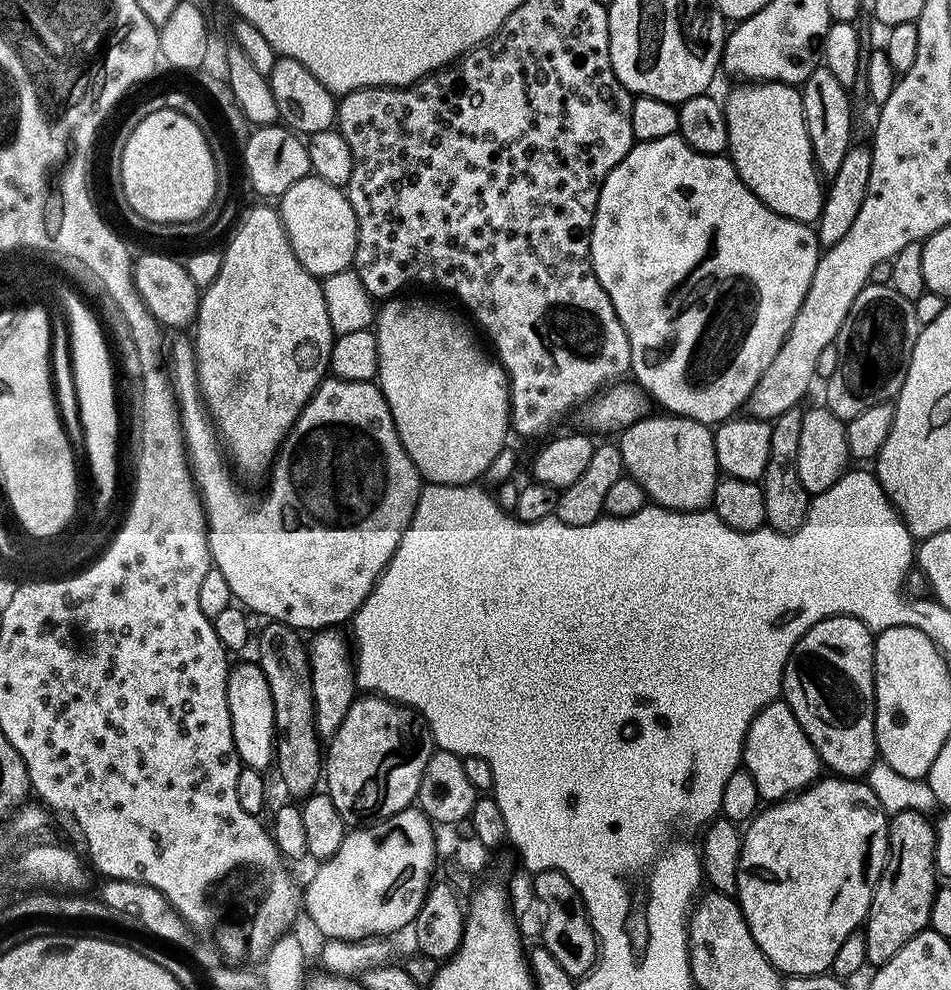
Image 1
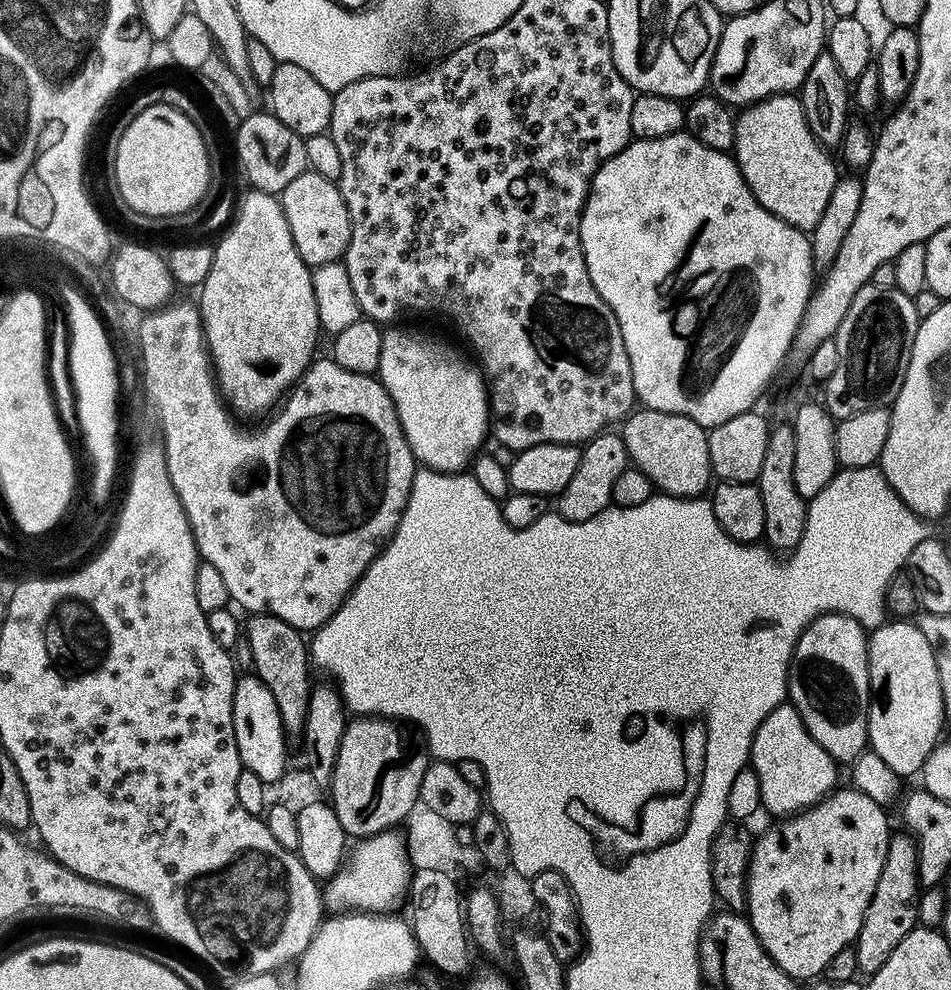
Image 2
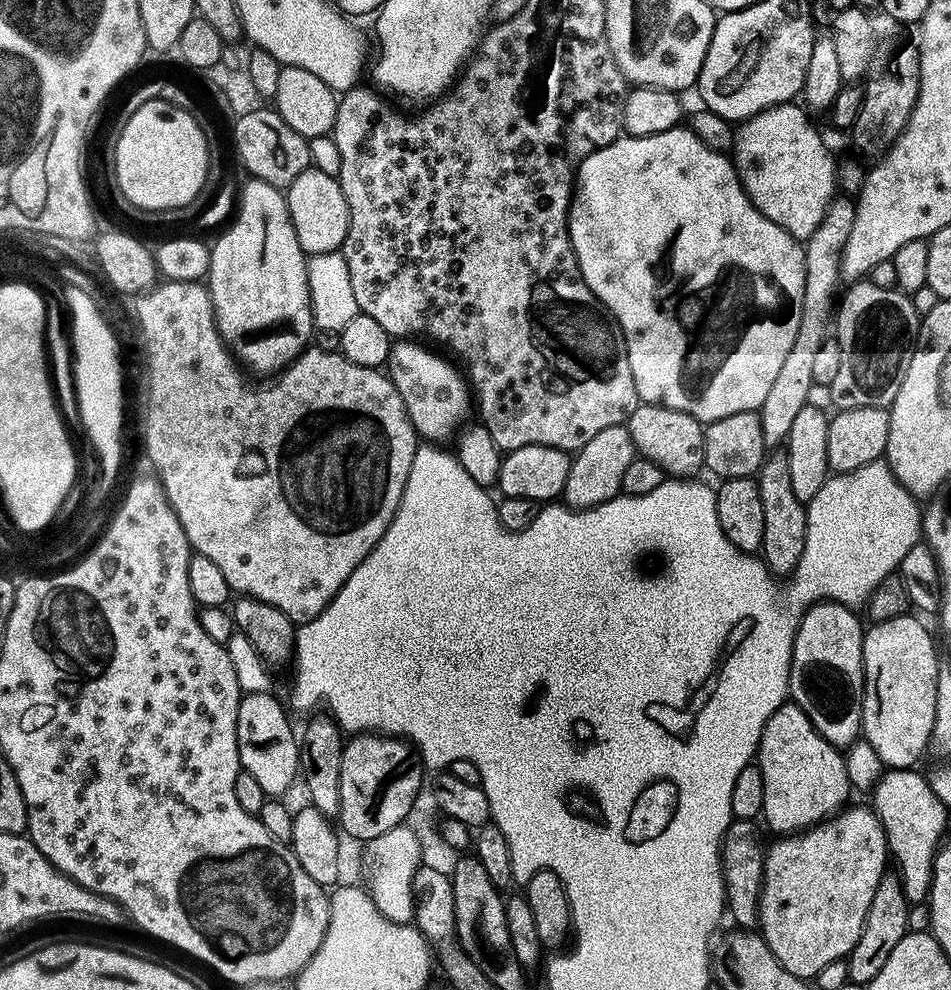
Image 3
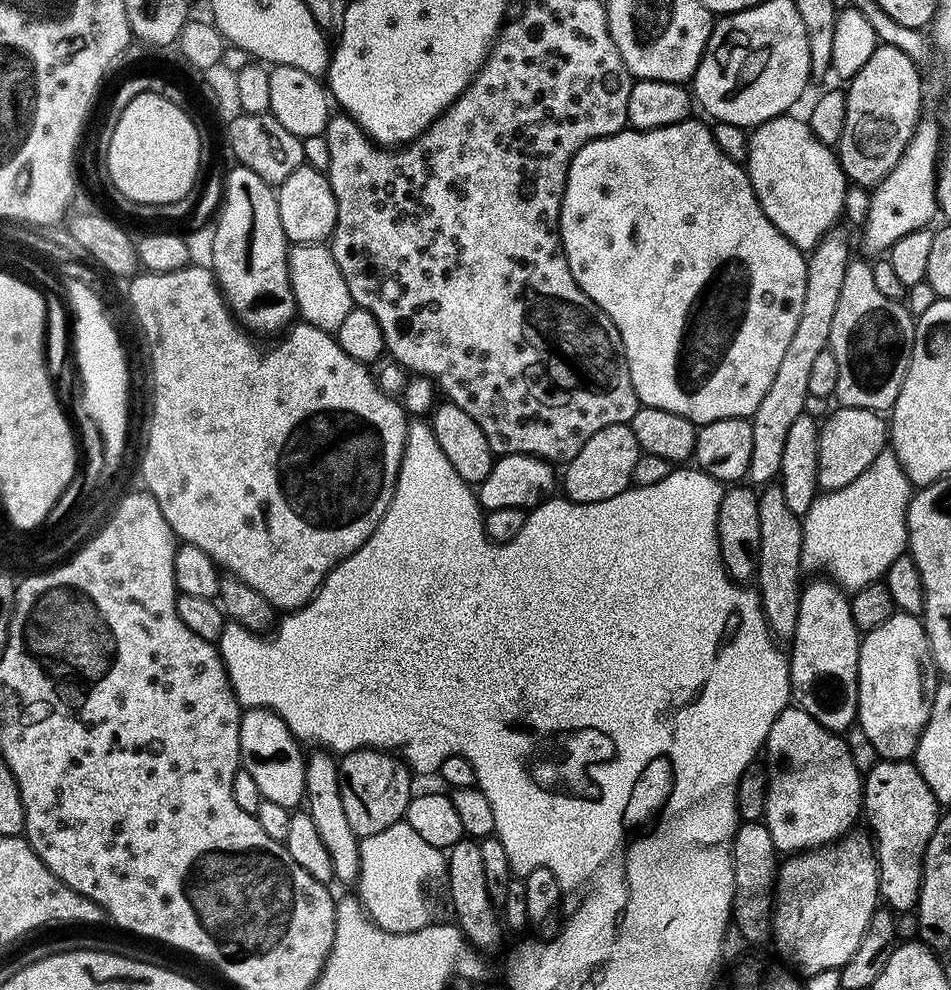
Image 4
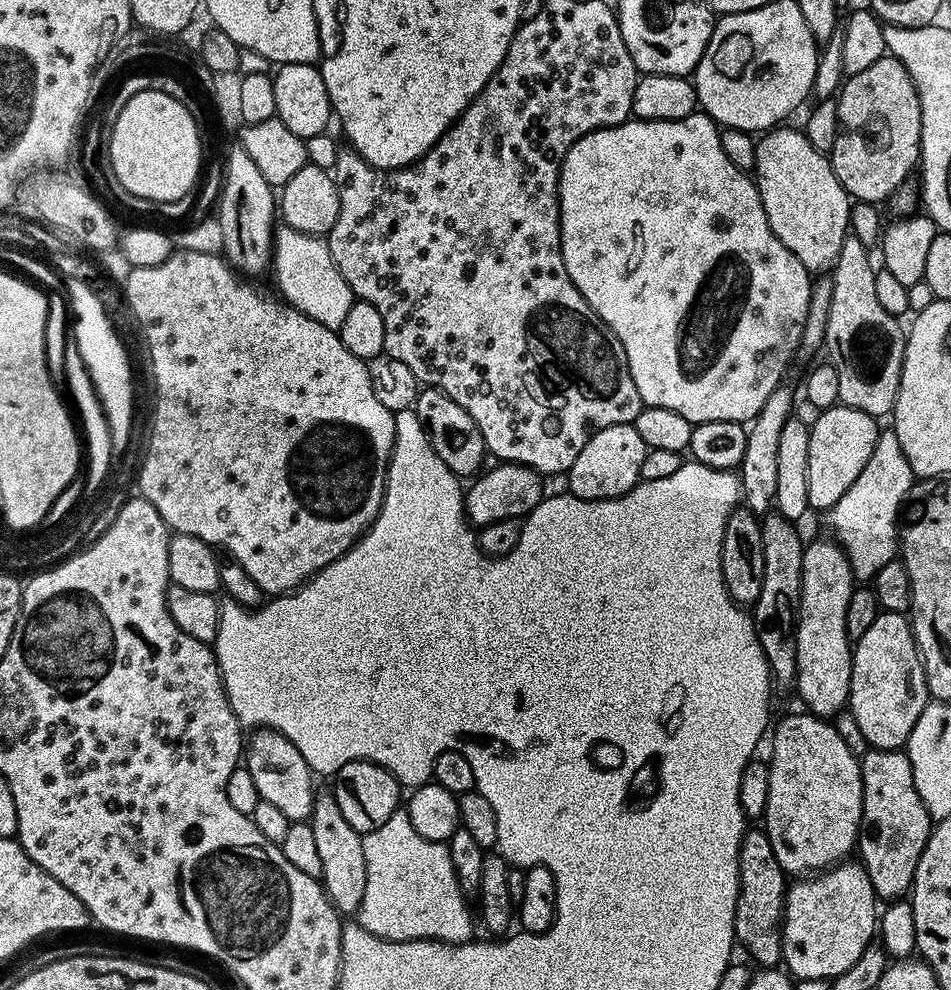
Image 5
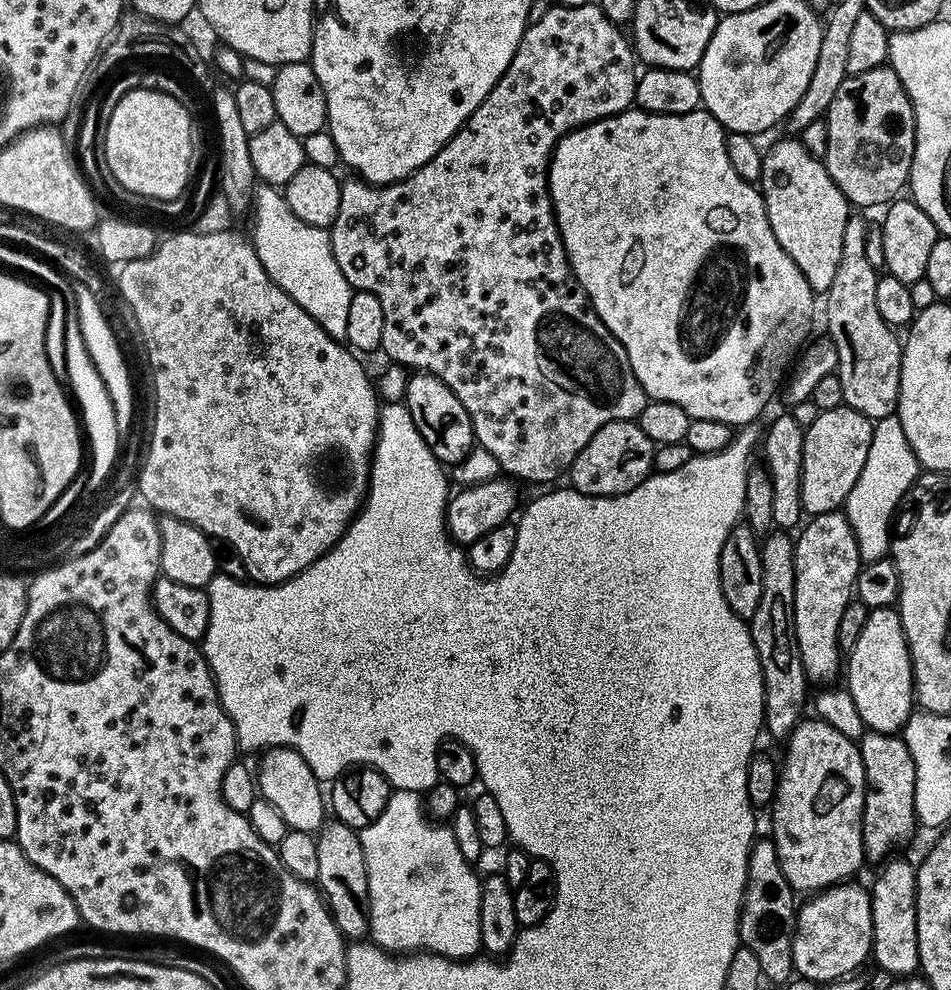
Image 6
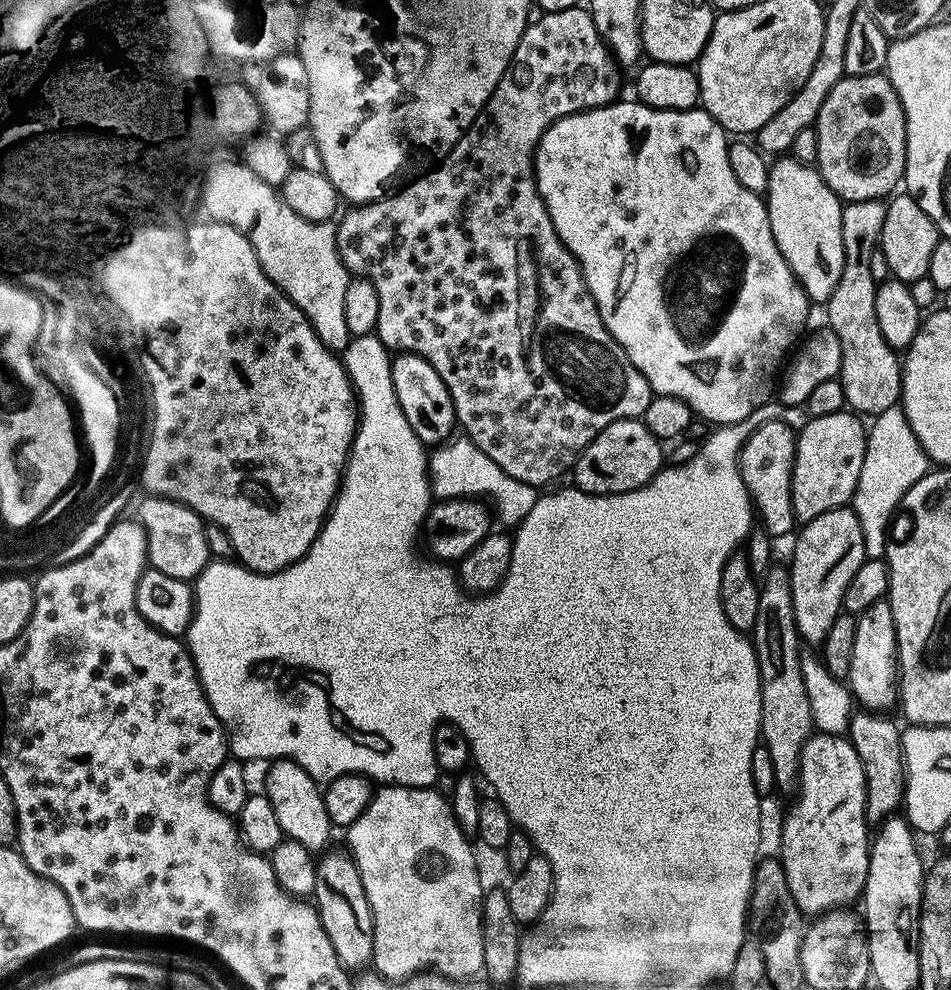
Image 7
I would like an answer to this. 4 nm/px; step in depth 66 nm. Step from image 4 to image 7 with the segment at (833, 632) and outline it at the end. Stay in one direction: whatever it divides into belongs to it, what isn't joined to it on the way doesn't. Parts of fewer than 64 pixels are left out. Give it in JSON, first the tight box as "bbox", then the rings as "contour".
{"bbox":[788,506,866,646],"contour":[[[851,506],[835,508],[807,521],[795,533],[795,540],[792,564],[790,563],[788,568],[788,581],[794,602],[796,628],[807,643],[809,640],[814,644],[812,646],[820,646],[830,626],[842,612],[846,586],[850,586],[850,578],[858,574],[858,566],[862,566],[866,559],[862,526],[858,522],[858,514]]]}

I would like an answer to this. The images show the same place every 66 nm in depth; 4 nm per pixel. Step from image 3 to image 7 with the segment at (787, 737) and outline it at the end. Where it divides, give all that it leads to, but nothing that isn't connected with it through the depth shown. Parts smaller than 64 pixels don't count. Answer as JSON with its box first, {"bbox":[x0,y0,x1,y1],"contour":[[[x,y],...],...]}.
{"bbox":[778,734,870,918],"contour":[[[813,734],[809,736],[808,741],[802,746],[800,755],[800,779],[798,787],[794,793],[796,801],[792,804],[792,809],[784,816],[784,825],[780,828],[780,853],[778,859],[786,874],[786,882],[790,885],[790,895],[793,896],[794,902],[798,902],[798,910],[803,912],[805,917],[815,918],[821,916],[823,912],[832,912],[836,908],[848,908],[852,903],[859,901],[864,895],[866,886],[866,874],[870,866],[868,849],[870,847],[870,821],[864,815],[864,803],[866,802],[866,786],[864,785],[864,771],[862,762],[854,750],[852,741],[844,736],[825,736],[823,734]]]}

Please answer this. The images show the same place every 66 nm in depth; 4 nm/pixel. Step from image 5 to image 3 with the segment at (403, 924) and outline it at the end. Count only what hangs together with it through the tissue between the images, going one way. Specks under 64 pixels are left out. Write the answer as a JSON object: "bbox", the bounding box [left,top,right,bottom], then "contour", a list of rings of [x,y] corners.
{"bbox":[364,826,421,924],"contour":[[[399,826],[367,841],[364,848],[364,872],[368,875],[366,891],[374,906],[390,922],[411,924],[416,902],[412,893],[415,872],[421,867],[419,840],[407,826]]]}

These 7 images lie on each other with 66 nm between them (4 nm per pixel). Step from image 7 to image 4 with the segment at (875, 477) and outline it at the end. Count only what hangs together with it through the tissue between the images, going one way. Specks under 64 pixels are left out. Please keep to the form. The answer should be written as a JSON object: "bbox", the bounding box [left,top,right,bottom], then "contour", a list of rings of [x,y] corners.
{"bbox":[803,450,914,590],"contour":[[[885,450],[878,454],[878,458],[874,458],[874,462],[870,462],[870,466],[866,466],[866,470],[862,474],[858,474],[858,478],[854,478],[854,482],[850,482],[850,486],[839,488],[833,492],[824,492],[817,495],[816,500],[810,506],[808,515],[803,517],[804,526],[804,554],[807,563],[813,564],[816,568],[825,568],[827,575],[831,577],[835,583],[839,584],[845,590],[857,590],[866,587],[868,584],[877,583],[887,573],[888,568],[899,556],[905,555],[908,547],[908,502],[914,495],[913,485],[908,483],[906,474],[902,470],[902,466],[898,462],[895,452]]]}

